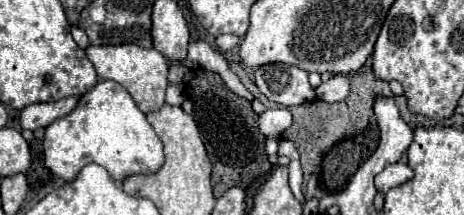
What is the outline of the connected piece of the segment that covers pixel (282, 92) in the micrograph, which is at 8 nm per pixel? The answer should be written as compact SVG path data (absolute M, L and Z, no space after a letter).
M272 63L258 67L256 73L256 87L274 103L284 107L304 105L316 99L312 85L308 83L308 73L294 65Z

